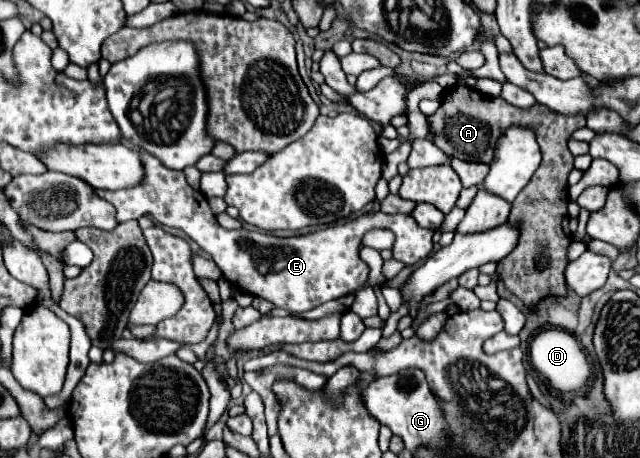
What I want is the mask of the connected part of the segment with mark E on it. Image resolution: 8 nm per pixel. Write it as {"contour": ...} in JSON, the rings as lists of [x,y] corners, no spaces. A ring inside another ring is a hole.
{"contour":[[[133,148],[141,156],[145,168],[145,180],[133,188],[123,190],[95,190],[97,196],[107,200],[117,210],[117,222],[137,220],[145,214],[153,216],[159,224],[177,228],[185,232],[193,242],[201,246],[207,254],[211,254],[213,262],[223,272],[223,278],[235,284],[239,290],[265,298],[273,302],[277,308],[287,310],[313,310],[323,302],[353,294],[353,310],[357,314],[373,316],[377,314],[377,296],[373,288],[363,288],[369,268],[359,258],[361,238],[371,228],[389,228],[395,234],[393,256],[407,266],[413,266],[425,260],[433,250],[433,230],[421,228],[413,216],[405,214],[363,214],[357,219],[349,219],[343,224],[331,224],[317,228],[311,234],[295,236],[295,238],[277,238],[263,232],[249,230],[223,230],[217,224],[215,214],[211,212],[207,198],[201,190],[195,190],[187,184],[183,172],[167,170],[155,156],[149,156],[145,150]]]}

